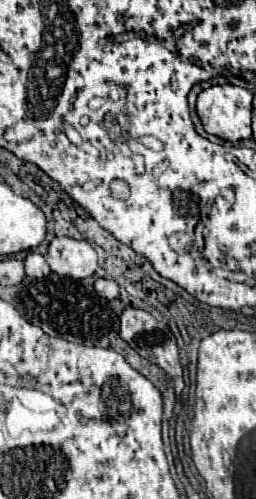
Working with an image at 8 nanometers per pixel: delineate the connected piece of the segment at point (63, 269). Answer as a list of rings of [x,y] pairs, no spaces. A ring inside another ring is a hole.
[[[53,238],[49,244],[47,262],[55,274],[83,280],[95,274],[97,252],[87,240]]]

